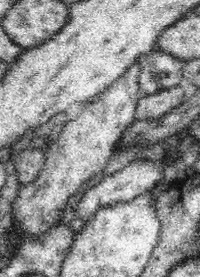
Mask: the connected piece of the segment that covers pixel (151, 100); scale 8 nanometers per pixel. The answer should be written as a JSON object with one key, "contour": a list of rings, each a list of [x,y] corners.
{"contour":[[[179,85],[141,96],[136,103],[134,118],[138,120],[161,117],[184,101],[184,90]]]}

